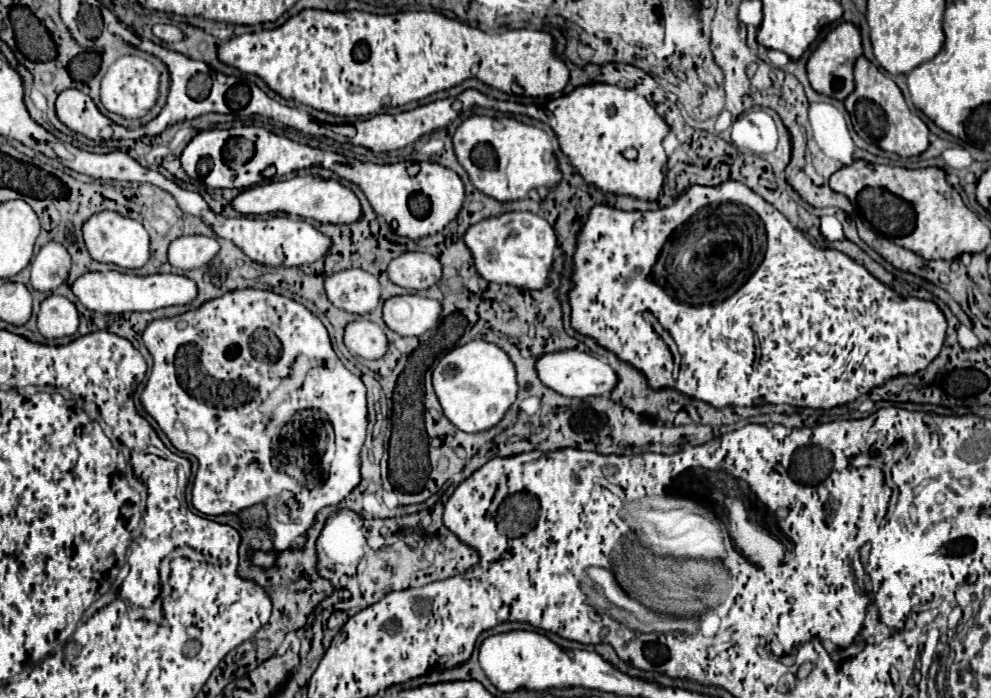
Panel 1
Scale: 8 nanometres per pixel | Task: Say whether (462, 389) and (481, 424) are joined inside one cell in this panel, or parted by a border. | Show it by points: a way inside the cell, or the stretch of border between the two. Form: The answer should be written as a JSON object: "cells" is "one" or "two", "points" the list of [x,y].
{"cells":"one","points":[[477,405]]}

